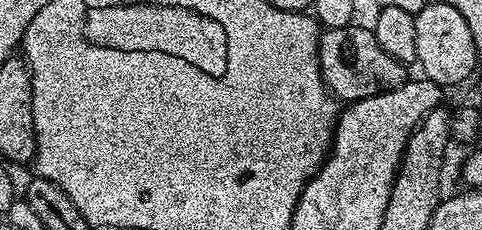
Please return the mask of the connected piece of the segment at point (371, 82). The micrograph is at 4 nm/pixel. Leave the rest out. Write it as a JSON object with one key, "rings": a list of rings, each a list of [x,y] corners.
{"rings":[[[351,25],[340,29],[325,28],[318,37],[318,60],[326,90],[339,101],[367,99],[402,86],[408,78],[407,64],[401,63],[392,53],[380,49],[369,26]]]}

